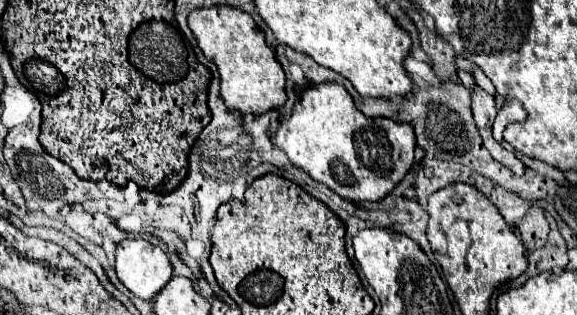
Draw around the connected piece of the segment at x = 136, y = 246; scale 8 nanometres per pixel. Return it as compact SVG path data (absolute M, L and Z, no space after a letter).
M124 239L116 245L116 275L140 299L152 299L172 277L166 253L144 239Z

